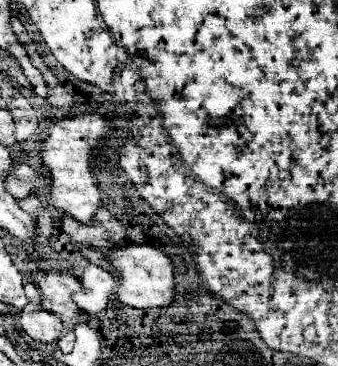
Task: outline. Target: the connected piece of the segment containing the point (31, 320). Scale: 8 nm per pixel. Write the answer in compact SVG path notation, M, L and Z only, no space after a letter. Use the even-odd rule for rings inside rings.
M28 305L20 311L20 327L26 335L30 335L34 341L58 341L62 333L62 321L42 309L42 305Z

